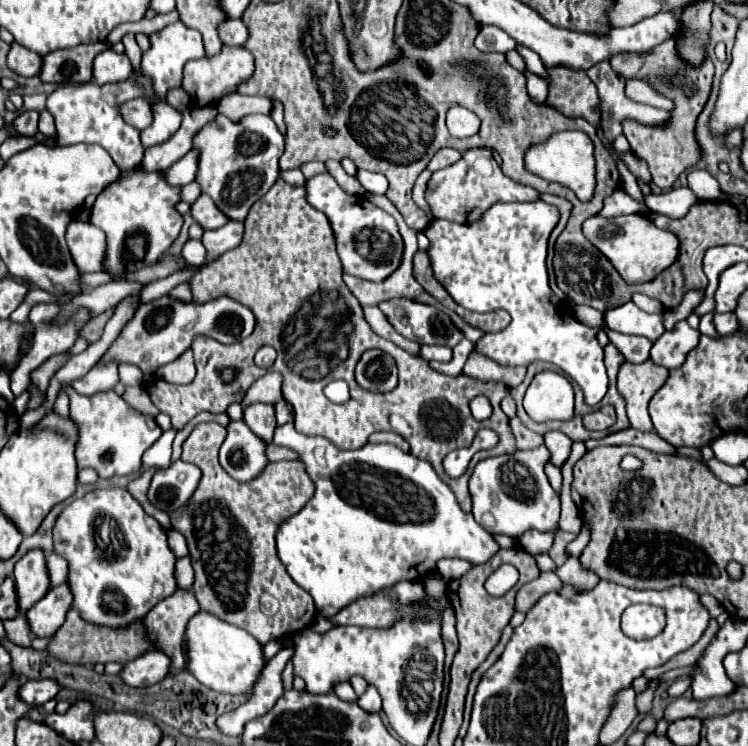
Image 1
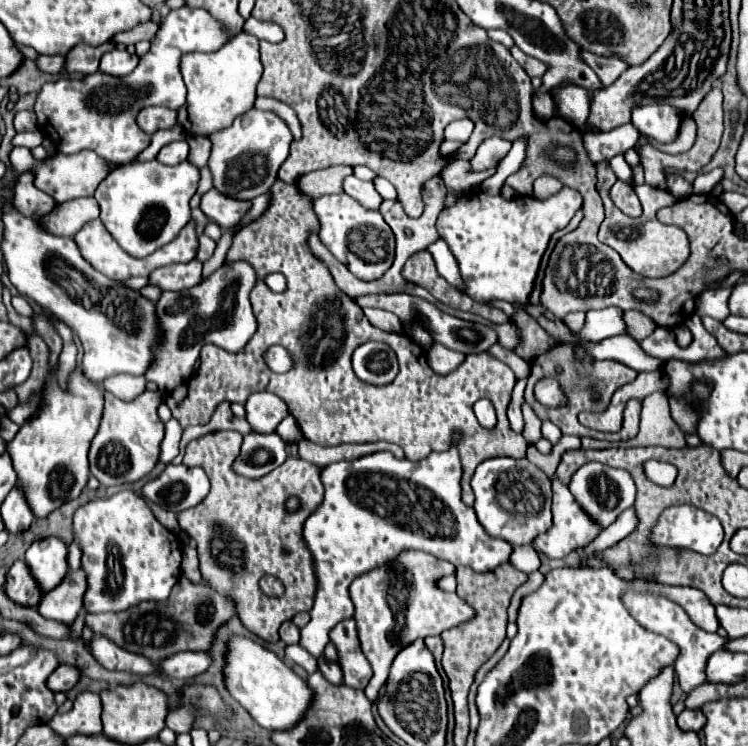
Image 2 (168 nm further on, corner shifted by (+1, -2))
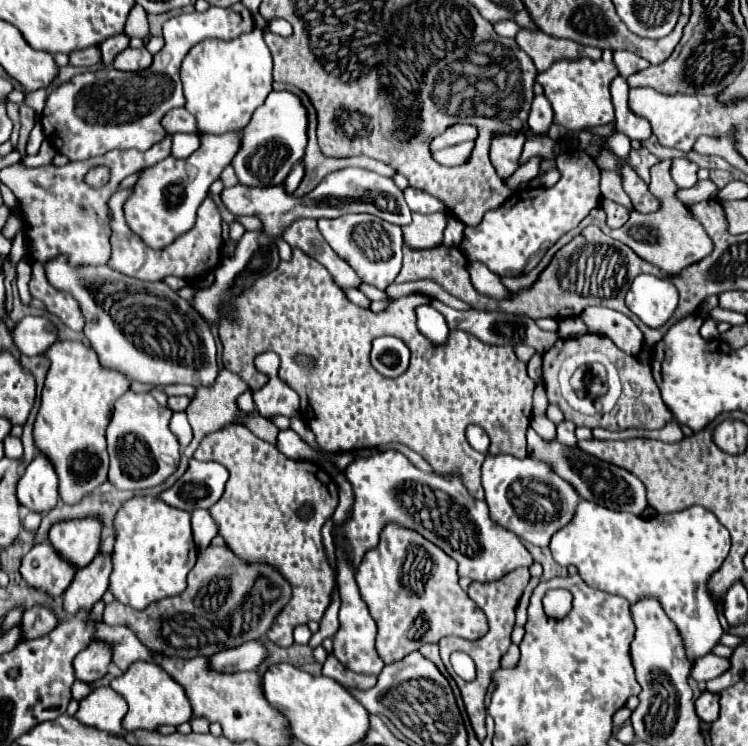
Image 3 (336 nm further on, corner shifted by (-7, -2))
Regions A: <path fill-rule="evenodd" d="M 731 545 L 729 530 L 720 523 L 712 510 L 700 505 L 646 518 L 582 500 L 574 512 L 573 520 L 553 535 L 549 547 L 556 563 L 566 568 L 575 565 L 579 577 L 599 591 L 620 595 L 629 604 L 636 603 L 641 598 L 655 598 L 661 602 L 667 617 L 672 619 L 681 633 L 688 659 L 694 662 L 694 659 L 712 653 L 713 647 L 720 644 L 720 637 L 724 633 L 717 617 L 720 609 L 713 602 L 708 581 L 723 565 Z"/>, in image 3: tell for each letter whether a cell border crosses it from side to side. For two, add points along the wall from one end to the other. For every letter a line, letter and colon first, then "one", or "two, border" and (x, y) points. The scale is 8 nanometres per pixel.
A: one

